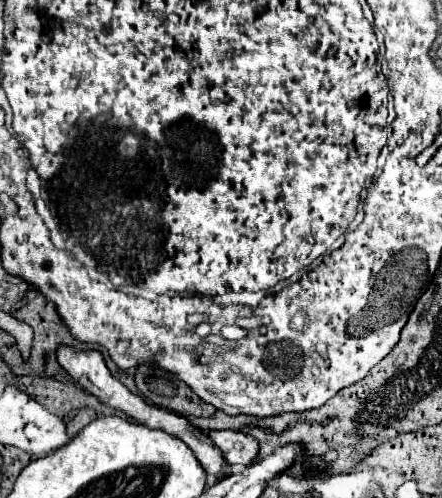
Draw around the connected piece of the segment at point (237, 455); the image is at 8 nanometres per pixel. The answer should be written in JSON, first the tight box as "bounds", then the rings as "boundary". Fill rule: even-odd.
{"bounds":[209,431,259,465],"boundary":[[[209,431],[209,439],[223,451],[223,457],[227,463],[239,463],[239,465],[251,465],[257,457],[259,443],[243,433],[235,431]]]}

